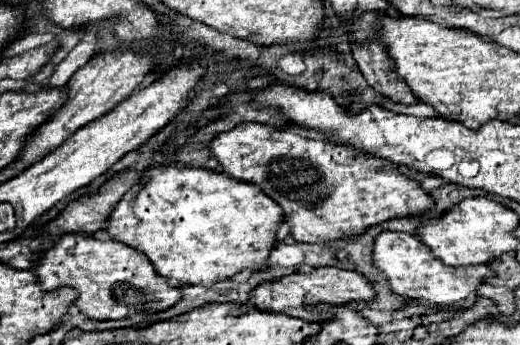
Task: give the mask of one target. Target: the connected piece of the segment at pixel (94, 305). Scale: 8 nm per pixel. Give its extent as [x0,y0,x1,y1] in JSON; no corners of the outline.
[35,235,183,321]

